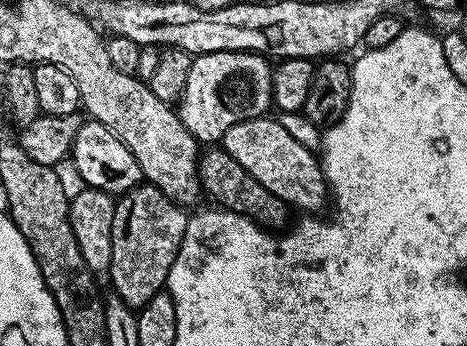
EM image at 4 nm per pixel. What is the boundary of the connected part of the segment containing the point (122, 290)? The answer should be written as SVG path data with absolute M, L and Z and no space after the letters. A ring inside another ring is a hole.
M141 182L135 188L122 193L116 199L113 210L113 258L109 281L114 295L123 299L130 308L141 309L153 298L153 294L164 291L165 285L171 279L171 267L177 258L177 250L185 238L185 230L189 219L188 213L180 205L174 204L157 186Z

